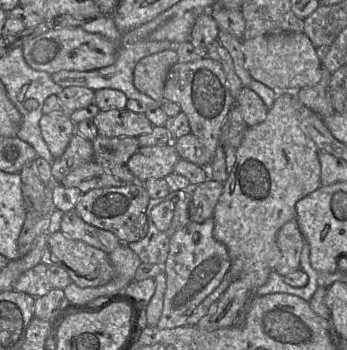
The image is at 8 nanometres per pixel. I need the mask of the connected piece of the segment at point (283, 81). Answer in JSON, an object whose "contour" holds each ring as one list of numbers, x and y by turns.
{"contour":[[304,32,260,35,242,40,242,51,245,68,252,78,278,92,297,92,315,86,323,76,316,48]]}

